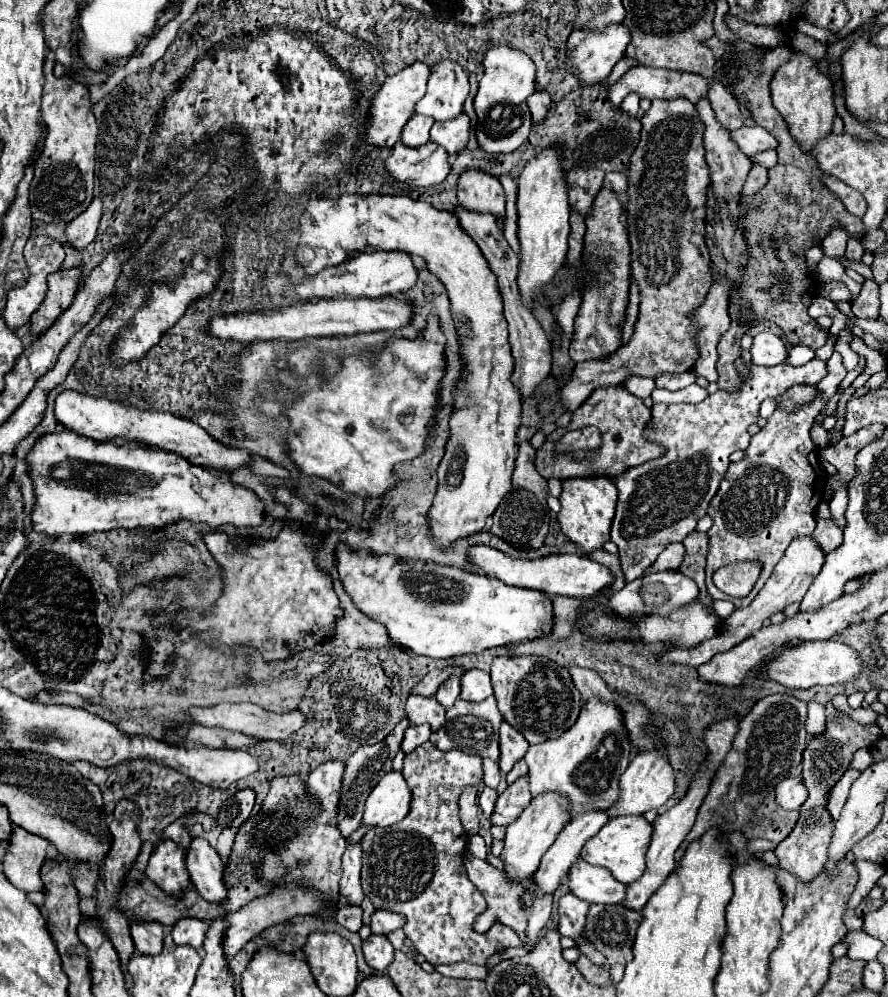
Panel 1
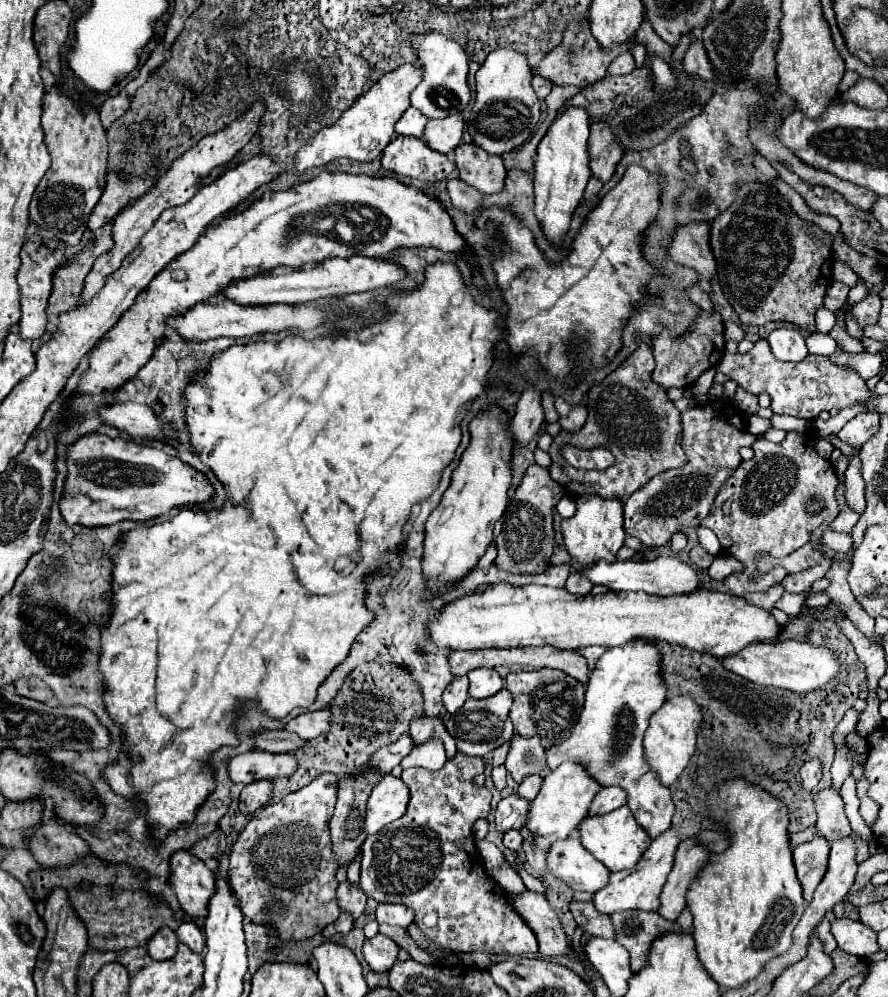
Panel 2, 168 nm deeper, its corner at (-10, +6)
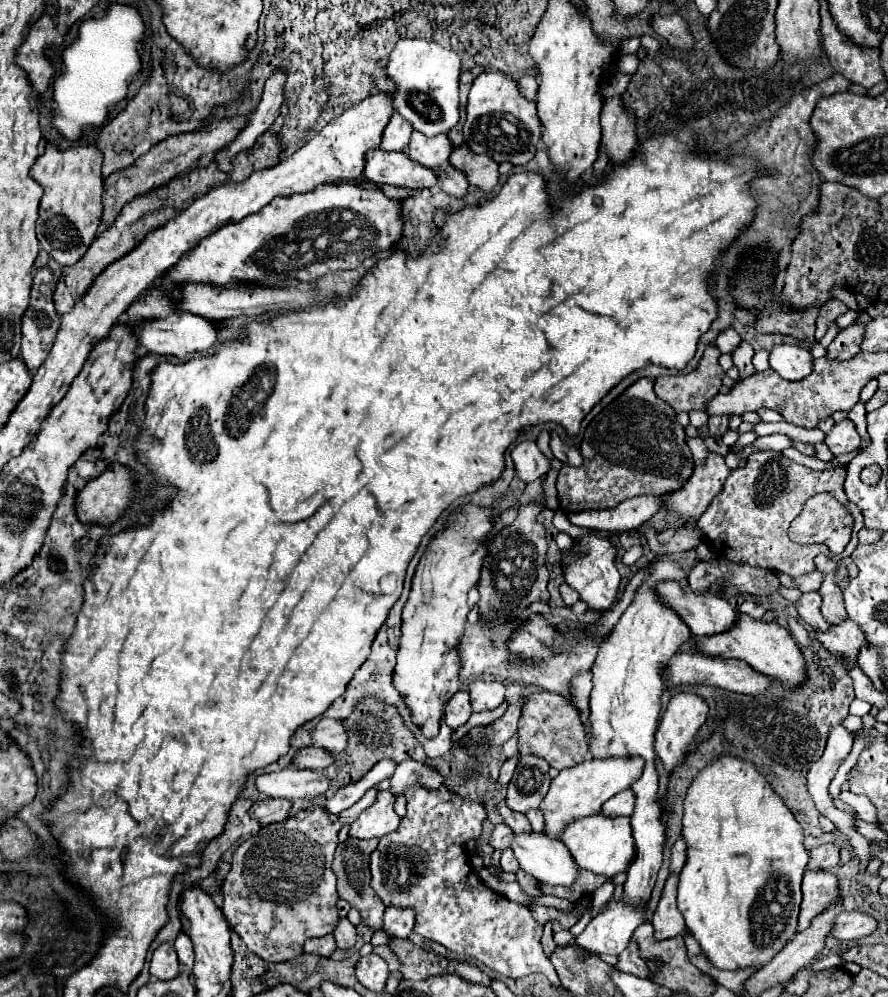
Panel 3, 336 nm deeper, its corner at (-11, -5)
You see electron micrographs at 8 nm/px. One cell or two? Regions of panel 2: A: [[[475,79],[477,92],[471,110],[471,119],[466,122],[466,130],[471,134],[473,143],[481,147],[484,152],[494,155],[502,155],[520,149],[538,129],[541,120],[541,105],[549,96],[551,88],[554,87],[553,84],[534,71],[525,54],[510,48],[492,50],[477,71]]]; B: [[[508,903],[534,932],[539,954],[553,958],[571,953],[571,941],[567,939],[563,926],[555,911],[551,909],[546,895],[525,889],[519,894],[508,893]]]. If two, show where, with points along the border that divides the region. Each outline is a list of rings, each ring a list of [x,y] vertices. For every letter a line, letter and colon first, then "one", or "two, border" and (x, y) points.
A: two, border (535, 72), (531, 80), (532, 89), (542, 101)
B: one

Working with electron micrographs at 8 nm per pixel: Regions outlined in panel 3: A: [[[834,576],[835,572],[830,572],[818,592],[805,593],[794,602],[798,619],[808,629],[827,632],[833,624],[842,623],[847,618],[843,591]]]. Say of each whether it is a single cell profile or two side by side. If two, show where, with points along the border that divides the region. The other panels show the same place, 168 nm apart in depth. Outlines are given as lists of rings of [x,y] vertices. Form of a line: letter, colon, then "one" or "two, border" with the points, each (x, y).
A: two, border (818, 591), (820, 596), (819, 611), (831, 625)

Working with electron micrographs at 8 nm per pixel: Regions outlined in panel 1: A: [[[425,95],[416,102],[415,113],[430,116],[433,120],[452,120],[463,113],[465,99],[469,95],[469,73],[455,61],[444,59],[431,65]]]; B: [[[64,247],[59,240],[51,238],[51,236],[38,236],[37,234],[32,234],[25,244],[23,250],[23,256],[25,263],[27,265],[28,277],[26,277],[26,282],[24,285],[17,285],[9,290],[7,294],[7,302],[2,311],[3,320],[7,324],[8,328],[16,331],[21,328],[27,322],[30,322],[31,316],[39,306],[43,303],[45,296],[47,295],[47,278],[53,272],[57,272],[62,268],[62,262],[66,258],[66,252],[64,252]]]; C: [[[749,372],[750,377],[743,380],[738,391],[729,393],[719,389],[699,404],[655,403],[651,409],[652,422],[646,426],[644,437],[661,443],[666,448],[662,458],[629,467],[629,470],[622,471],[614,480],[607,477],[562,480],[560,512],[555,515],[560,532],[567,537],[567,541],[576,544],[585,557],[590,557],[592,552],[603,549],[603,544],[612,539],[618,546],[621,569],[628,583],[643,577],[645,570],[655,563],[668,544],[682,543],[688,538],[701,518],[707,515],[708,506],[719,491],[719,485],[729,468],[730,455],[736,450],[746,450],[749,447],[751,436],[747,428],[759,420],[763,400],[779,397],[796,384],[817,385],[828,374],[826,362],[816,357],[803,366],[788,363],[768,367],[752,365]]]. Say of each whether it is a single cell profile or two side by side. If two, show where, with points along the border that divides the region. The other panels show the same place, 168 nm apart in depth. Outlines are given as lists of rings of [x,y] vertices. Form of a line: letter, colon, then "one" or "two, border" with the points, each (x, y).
A: one
B: one
C: two, border (614, 480), (614, 486), (617, 490), (617, 501), (609, 530), (610, 538)

